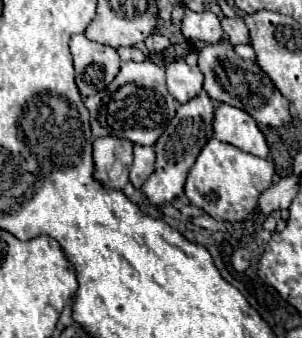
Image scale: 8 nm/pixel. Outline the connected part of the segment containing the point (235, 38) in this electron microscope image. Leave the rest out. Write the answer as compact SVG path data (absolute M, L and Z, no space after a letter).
M224 18L222 20L222 30L228 34L228 38L230 38L230 42L234 46L250 42L248 28L246 28L246 24L244 24L242 18Z

